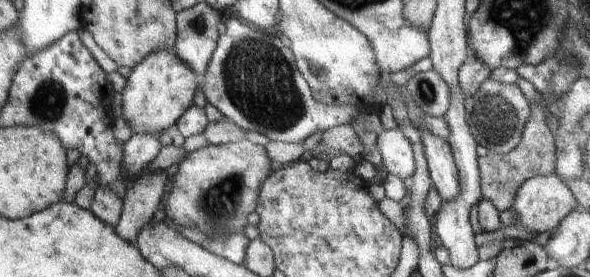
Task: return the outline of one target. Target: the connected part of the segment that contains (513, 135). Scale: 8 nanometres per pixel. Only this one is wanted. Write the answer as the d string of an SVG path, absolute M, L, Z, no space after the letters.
M487 78L471 97L464 98L464 106L466 109L467 125L469 126L475 141L479 145L486 147L489 153L506 154L519 145L525 122L530 116L531 106L523 96L523 93L517 84L502 84L491 78Z

